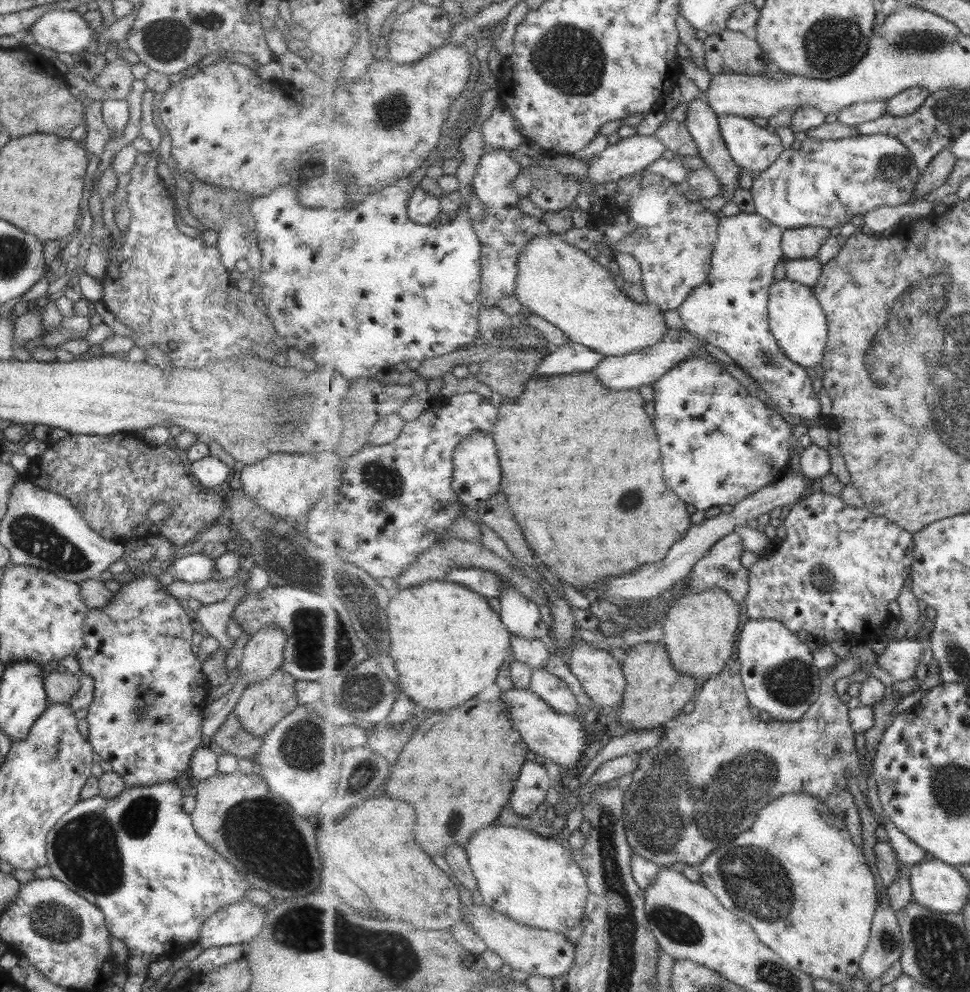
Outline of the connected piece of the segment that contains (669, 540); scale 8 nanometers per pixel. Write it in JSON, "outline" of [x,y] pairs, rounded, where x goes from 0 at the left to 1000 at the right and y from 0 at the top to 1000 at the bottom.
{"outline":[[[593,375],[591,377],[571,377],[570,379],[555,379],[554,377],[542,385],[542,392],[535,401],[520,401],[514,410],[513,430],[508,438],[513,449],[515,468],[518,469],[519,492],[525,510],[531,517],[531,522],[538,530],[543,546],[551,554],[553,563],[558,563],[567,575],[596,596],[603,593],[615,595],[623,585],[642,579],[655,578],[664,569],[681,567],[689,561],[695,548],[705,542],[714,528],[713,519],[708,516],[708,507],[695,495],[688,492],[684,484],[682,448],[674,430],[674,422],[665,415],[665,401],[659,392],[634,393],[626,391],[621,383],[610,375]]]}

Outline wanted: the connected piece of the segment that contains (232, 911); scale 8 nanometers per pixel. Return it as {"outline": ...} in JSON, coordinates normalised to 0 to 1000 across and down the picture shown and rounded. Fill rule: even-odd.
{"outline":[[[251,906],[213,924],[203,948],[209,957],[257,951],[271,935],[275,915]]]}

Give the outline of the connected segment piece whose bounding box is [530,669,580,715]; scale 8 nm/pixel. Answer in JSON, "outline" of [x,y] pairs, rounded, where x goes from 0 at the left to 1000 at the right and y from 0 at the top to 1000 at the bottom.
{"outline":[[[548,674],[546,695],[563,706],[564,710],[572,715],[572,718],[586,721],[595,720],[598,710],[595,708],[593,700],[589,698],[587,690],[576,681],[561,674]]]}

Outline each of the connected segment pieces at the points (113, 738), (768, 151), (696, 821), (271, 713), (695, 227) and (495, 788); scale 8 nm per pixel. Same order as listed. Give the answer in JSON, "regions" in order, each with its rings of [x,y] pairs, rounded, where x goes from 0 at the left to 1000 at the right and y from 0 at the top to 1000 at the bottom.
{"regions":[[[[147,579],[143,583],[135,585],[115,598],[113,608],[102,613],[91,613],[86,628],[86,651],[79,655],[76,662],[81,670],[79,677],[89,679],[95,685],[96,698],[94,708],[91,710],[88,726],[91,730],[90,748],[95,753],[95,758],[100,759],[104,768],[112,769],[114,777],[123,782],[130,793],[147,792],[178,788],[185,783],[195,771],[199,758],[206,753],[210,746],[206,733],[208,727],[208,716],[214,709],[214,695],[218,691],[211,685],[211,678],[208,676],[209,669],[199,660],[197,656],[198,634],[196,624],[182,608],[181,603],[177,602],[170,590],[166,590],[158,580]]],[[[743,116],[741,119],[744,138],[753,151],[758,163],[766,172],[790,172],[809,151],[805,140],[793,129],[786,129],[775,123],[773,119],[758,116]]],[[[760,662],[749,666],[747,675],[725,689],[715,715],[681,732],[685,733],[681,748],[677,753],[660,759],[661,770],[652,778],[652,788],[643,798],[645,840],[654,859],[681,874],[696,870],[720,873],[735,858],[748,853],[766,838],[773,837],[785,815],[805,800],[820,798],[840,802],[853,809],[872,830],[881,851],[890,853],[890,829],[881,804],[873,794],[875,786],[871,780],[877,777],[880,783],[886,782],[890,769],[886,768],[875,713],[865,705],[859,693],[866,683],[888,675],[890,669],[879,663],[865,666],[858,675],[848,679],[847,700],[826,726],[798,726],[801,730],[794,730],[774,718],[775,710],[764,680],[765,669]]],[[[289,672],[284,674],[279,681],[273,685],[253,692],[239,714],[239,719],[244,723],[248,734],[269,744],[278,734],[284,732],[284,729],[296,722],[308,711],[303,697],[303,688],[303,683],[300,683]]],[[[658,173],[638,181],[636,190],[636,197],[625,202],[632,217],[624,220],[624,224],[618,228],[591,229],[581,235],[580,239],[593,250],[616,249],[631,254],[634,258],[642,256],[654,258],[661,265],[663,274],[661,286],[669,306],[684,315],[698,313],[702,306],[707,305],[712,293],[732,281],[742,220],[737,214],[732,214],[727,208],[723,208],[721,203],[708,202],[704,195],[700,194],[700,190],[696,189],[694,182],[684,179],[680,175],[665,177],[662,173]]],[[[514,702],[507,708],[488,703],[467,716],[447,718],[432,729],[414,761],[405,771],[399,798],[401,802],[415,804],[418,808],[426,810],[432,823],[430,847],[438,853],[436,857],[440,861],[457,864],[461,853],[479,853],[489,840],[511,831],[519,813],[526,808],[543,768],[541,762],[545,755],[537,739],[530,733],[523,716],[524,710]]]]}

